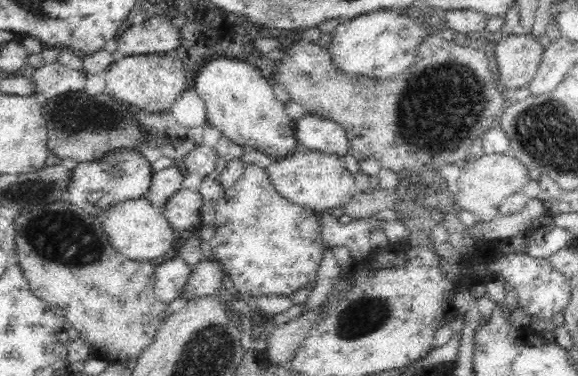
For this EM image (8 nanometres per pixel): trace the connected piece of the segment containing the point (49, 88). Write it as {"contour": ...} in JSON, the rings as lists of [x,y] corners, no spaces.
{"contour":[[[55,62],[45,63],[34,69],[32,81],[38,98],[48,100],[66,92],[77,92],[85,88],[86,73]]]}

